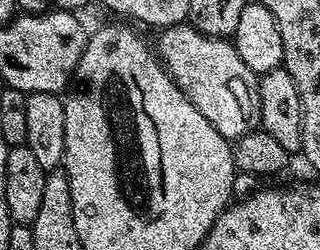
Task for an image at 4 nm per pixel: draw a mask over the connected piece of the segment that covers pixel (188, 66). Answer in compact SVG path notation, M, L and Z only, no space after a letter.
M190 24L178 26L165 26L159 31L160 39L154 42L154 48L158 57L164 64L168 75L178 84L178 88L214 124L214 128L224 138L235 140L246 136L251 130L260 126L260 97L258 88L260 83L258 75L246 64L242 64L242 56L238 56L235 45L228 38L215 38L209 34L203 34L194 29Z

